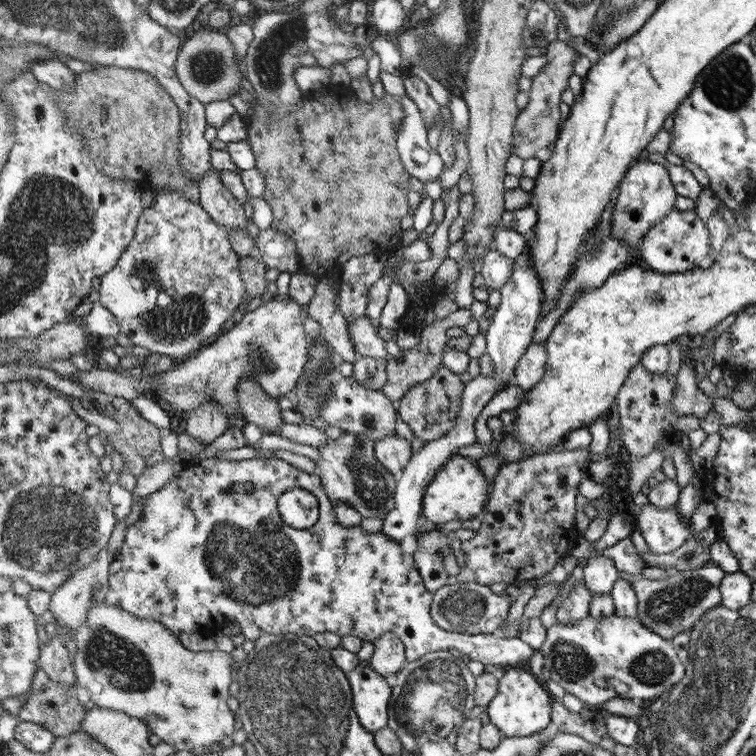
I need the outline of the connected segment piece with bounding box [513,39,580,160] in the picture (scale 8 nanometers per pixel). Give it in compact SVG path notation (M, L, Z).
M559 39L547 46L546 57L548 63L542 67L542 71L534 76L530 91L529 102L517 116L518 136L514 140L513 154L522 160L536 157L538 150L550 147L557 141L560 132L560 103L565 88L569 86L569 76L574 74L577 56L579 52L570 47L568 43Z

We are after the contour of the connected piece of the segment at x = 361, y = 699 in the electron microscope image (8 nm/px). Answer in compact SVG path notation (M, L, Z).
M362 666L354 668L349 679L361 724L372 733L380 731L388 724L388 702L392 694L390 686L377 670Z

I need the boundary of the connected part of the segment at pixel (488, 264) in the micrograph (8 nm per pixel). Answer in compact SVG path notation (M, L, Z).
M492 248L483 256L479 281L489 287L489 290L500 290L510 280L513 266L514 260Z

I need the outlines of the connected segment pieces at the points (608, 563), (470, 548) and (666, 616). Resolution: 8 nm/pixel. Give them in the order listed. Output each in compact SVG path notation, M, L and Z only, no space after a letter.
M595 556L586 560L583 583L594 594L609 594L619 579L619 570L609 556Z
M588 449L552 450L541 455L530 455L510 464L502 464L489 492L488 504L484 521L476 530L472 539L465 540L460 545L466 556L466 564L456 576L458 582L470 581L473 583L490 585L492 580L513 584L520 580L530 580L536 574L528 576L528 568L532 568L534 560L546 562L550 568L558 564L560 558L570 554L568 542L572 542L574 534L574 512L576 512L576 494L578 484L588 470Z
M710 560L700 568L680 571L665 579L635 579L631 585L638 599L636 619L664 640L673 641L679 632L690 634L695 622L720 604L722 595L719 586L724 576L726 572Z

